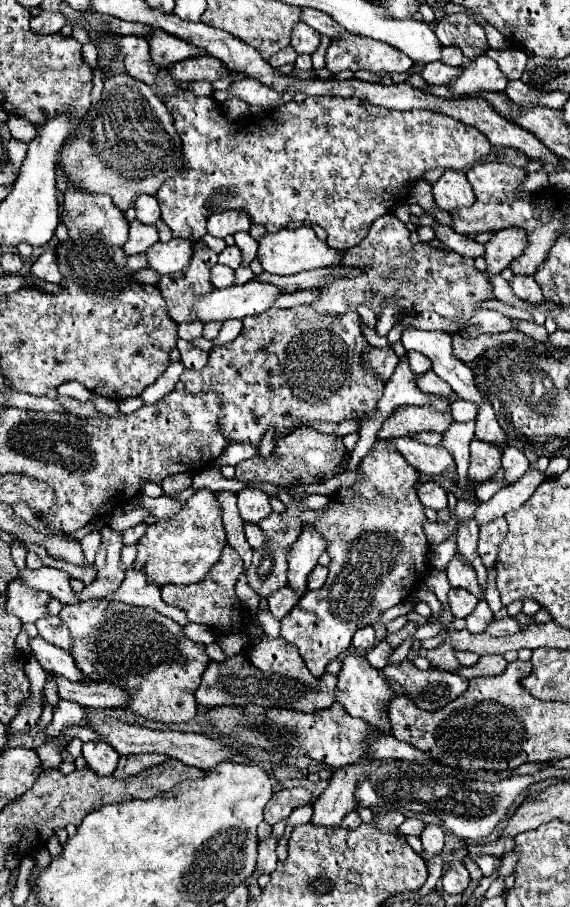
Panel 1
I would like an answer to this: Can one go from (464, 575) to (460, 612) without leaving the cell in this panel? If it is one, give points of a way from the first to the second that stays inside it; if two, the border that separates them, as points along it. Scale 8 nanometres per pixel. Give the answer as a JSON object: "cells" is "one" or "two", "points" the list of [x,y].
{"cells":"two","points":[[452,587],[464,588],[465,590],[472,592],[475,596],[480,597],[480,599]]}

